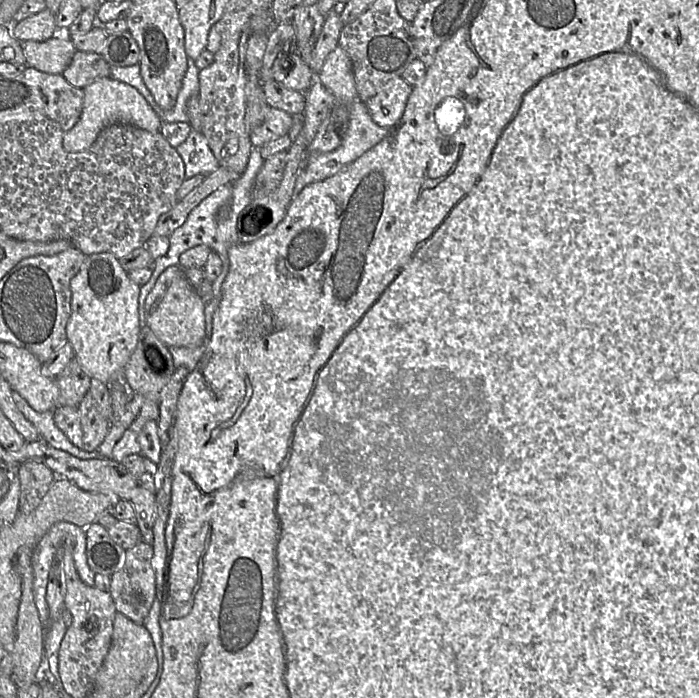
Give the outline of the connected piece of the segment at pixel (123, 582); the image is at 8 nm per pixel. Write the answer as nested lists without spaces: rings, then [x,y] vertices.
[[[139,542],[126,550],[124,566],[110,577],[108,593],[114,601],[116,611],[139,625],[142,625],[148,616],[156,597],[155,571],[151,564],[153,554],[154,549],[151,544]]]

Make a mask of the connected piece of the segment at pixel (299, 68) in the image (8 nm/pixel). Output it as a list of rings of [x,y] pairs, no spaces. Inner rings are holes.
[[[297,50],[276,59],[271,77],[289,89],[305,93],[314,80],[314,73]]]

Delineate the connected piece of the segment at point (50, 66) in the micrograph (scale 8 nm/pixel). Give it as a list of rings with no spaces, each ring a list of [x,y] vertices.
[[[66,33],[42,42],[23,41],[21,44],[27,67],[49,74],[62,74],[77,51]]]

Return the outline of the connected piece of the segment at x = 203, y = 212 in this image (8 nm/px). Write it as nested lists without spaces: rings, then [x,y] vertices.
[[[253,148],[249,157],[249,162],[244,173],[234,182],[222,185],[210,195],[205,197],[195,208],[188,214],[185,222],[176,228],[169,236],[169,249],[167,253],[154,261],[152,271],[153,274],[149,281],[140,287],[139,294],[139,322],[140,328],[147,325],[145,318],[145,300],[161,273],[170,266],[178,266],[179,258],[186,250],[197,245],[206,245],[212,251],[218,253],[222,260],[222,271],[218,278],[213,282],[213,296],[221,299],[221,290],[223,282],[229,272],[230,263],[228,257],[229,248],[239,244],[237,234],[237,220],[240,213],[249,205],[252,199],[252,188],[255,183],[256,176],[264,163],[264,159],[258,151],[259,148]]]

